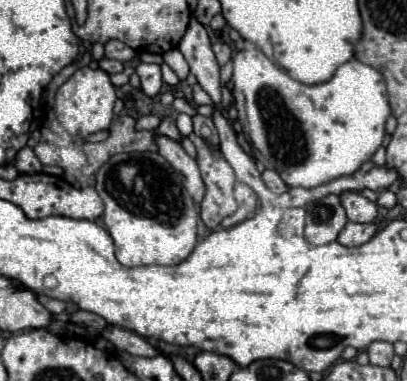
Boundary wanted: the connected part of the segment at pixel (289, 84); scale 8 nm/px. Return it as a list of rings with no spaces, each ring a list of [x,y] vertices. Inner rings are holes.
[[[260,48],[242,50],[234,56],[234,88],[246,98],[246,120],[248,134],[254,148],[264,156],[264,160],[286,178],[288,186],[314,188],[326,184],[334,178],[354,174],[364,162],[368,162],[374,152],[382,146],[386,134],[386,120],[390,116],[388,92],[384,76],[358,60],[344,62],[328,82],[322,84],[302,84],[290,78],[280,66],[264,56]]]

